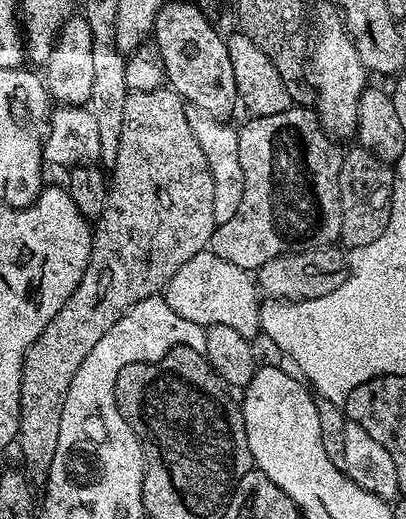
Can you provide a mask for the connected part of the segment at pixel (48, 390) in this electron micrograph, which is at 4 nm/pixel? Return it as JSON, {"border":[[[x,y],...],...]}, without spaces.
{"border":[[[167,86],[157,90],[145,90],[144,92],[128,91],[125,98],[124,121],[121,122],[121,142],[117,146],[117,158],[109,172],[107,205],[103,207],[103,213],[93,224],[91,253],[89,254],[89,262],[85,266],[85,274],[81,278],[77,290],[73,290],[73,294],[69,294],[69,302],[65,302],[65,306],[61,306],[61,310],[57,310],[57,314],[51,319],[49,326],[45,326],[45,330],[41,330],[41,334],[33,342],[33,346],[29,346],[29,350],[23,359],[19,407],[17,409],[19,417],[17,444],[18,447],[23,447],[23,460],[27,463],[28,469],[26,468],[26,471],[28,473],[46,474],[51,468],[53,454],[57,450],[57,438],[61,434],[61,414],[65,406],[65,398],[69,394],[73,374],[77,374],[81,362],[85,362],[85,354],[89,354],[89,350],[93,350],[93,346],[97,342],[101,342],[101,338],[105,338],[109,329],[137,302],[141,302],[150,296],[160,295],[173,278],[173,274],[177,274],[177,270],[181,270],[181,266],[185,266],[185,262],[189,262],[189,258],[193,258],[198,252],[208,251],[211,235],[215,233],[215,226],[216,222],[213,218],[213,174],[209,174],[209,162],[205,162],[205,154],[201,150],[201,145],[197,143],[197,138],[193,138],[193,130],[189,130],[189,122],[185,118],[183,97],[178,96],[174,90]]]}

